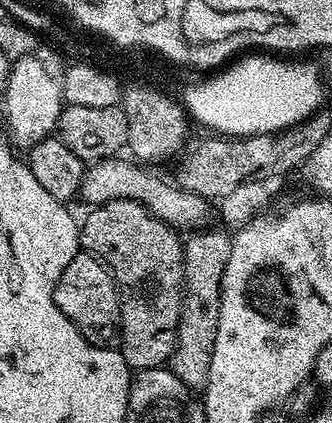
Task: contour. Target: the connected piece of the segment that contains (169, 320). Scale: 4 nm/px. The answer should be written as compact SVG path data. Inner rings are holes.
M114 199L108 203L100 203L92 206L91 211L84 219L81 219L81 226L79 229L79 246L84 252L87 252L107 267L108 271L111 272L112 278L115 280L115 284L118 287L119 295L133 295L135 291L135 311L119 311L118 322L121 326L121 350L128 367L135 371L144 371L150 367L161 367L164 366L170 360L172 353L175 351L175 334L179 332L179 314L183 311L183 244L184 240L181 238L180 232L176 231L174 227L170 227L167 223L161 222L160 219L156 219L153 213L149 213L147 207L141 206L137 201L132 199Z

